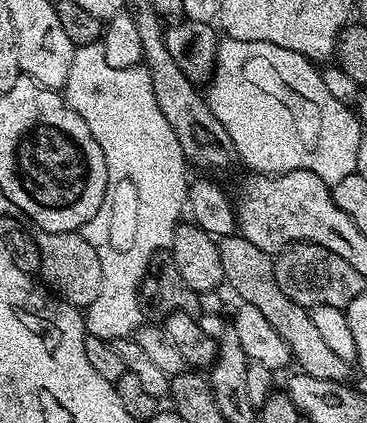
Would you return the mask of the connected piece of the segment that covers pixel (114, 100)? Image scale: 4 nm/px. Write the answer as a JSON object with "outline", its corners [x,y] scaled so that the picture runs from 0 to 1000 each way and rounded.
{"outline":[[[218,109],[199,121],[191,175],[169,210],[177,241],[218,272],[234,298],[245,298],[245,317],[256,317],[256,336],[278,345],[278,364],[289,374],[294,437],[283,475],[256,515],[229,530],[223,556],[267,600],[278,629],[275,695],[234,728],[229,780],[243,794],[297,809],[357,797],[384,773],[381,709],[371,702],[381,669],[403,643],[414,603],[444,586],[447,593],[466,589],[480,534],[507,501],[518,433],[518,388],[499,369],[474,307],[431,255],[409,189],[305,189],[305,180],[311,163],[283,142],[270,111]]]}

